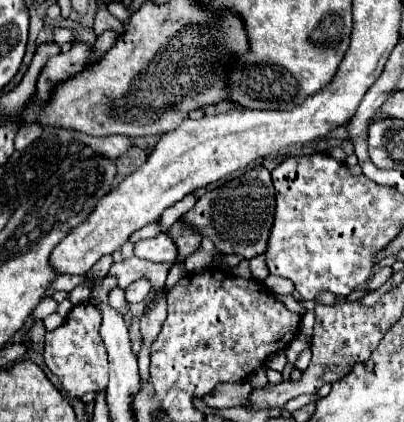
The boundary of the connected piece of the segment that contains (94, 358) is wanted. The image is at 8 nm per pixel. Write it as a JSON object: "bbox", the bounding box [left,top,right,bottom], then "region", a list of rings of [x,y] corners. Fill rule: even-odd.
{"bbox":[43,303,109,397],"region":[[[81,303],[71,309],[61,327],[49,331],[45,337],[45,351],[43,351],[45,365],[59,377],[63,389],[73,397],[81,397],[89,391],[97,393],[107,387],[109,363],[105,345],[99,337],[99,327],[101,327],[101,313],[97,313],[97,307],[91,303]]]}

